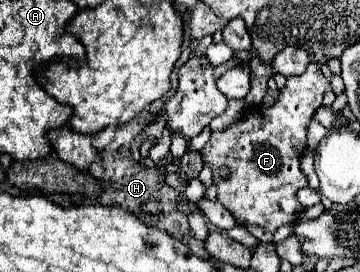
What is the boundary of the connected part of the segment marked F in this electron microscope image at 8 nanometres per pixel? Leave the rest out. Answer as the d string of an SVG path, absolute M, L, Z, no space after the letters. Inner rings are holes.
M308 64L304 74L288 78L274 106L250 106L236 124L222 132L212 132L200 154L212 168L218 200L240 222L260 226L272 234L282 224L294 222L294 214L302 210L296 192L308 186L308 178L300 170L300 156L306 150L306 128L314 112L322 106L322 94L328 90L330 82L322 76L318 64ZM220 168L228 168L226 178L220 176Z

